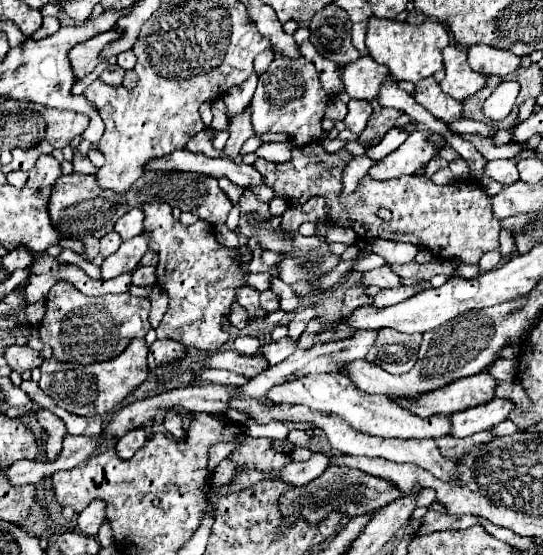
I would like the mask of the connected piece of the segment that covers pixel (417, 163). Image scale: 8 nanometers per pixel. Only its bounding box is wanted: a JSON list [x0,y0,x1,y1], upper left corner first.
[368,131,438,181]

